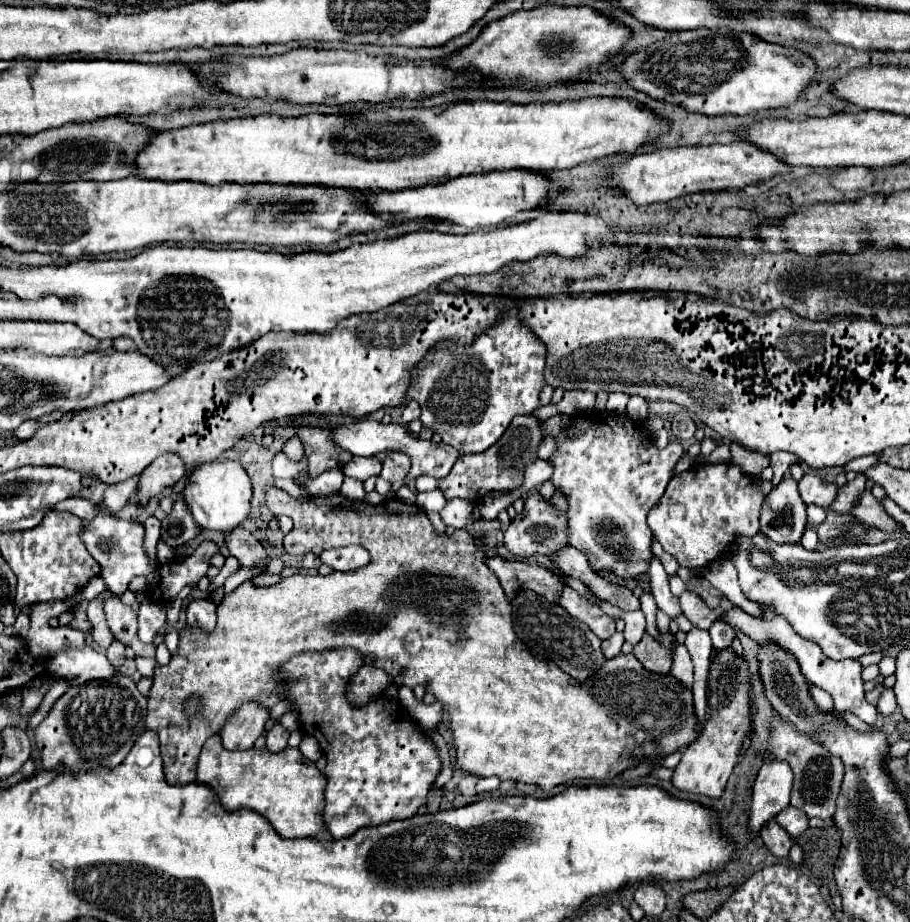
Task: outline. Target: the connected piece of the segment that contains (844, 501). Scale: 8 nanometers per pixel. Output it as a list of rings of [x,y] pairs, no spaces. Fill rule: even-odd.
[[[858,474],[852,482],[840,486],[836,500],[830,504],[830,510],[838,512],[838,514],[850,514],[850,510],[858,504],[858,498],[864,490],[864,484],[866,484],[866,478],[862,478],[862,474]]]

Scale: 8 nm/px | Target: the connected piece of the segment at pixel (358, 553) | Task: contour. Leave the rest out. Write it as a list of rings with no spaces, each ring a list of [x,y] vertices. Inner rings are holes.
[[[346,546],[346,548],[324,550],[320,554],[320,560],[338,572],[348,572],[366,566],[370,562],[370,554],[362,546]]]

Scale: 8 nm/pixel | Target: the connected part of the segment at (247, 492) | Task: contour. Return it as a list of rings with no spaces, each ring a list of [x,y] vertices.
[[[216,460],[208,464],[198,464],[190,474],[182,490],[182,498],[196,518],[196,522],[208,530],[228,532],[240,526],[250,514],[252,486],[246,470],[236,460]]]

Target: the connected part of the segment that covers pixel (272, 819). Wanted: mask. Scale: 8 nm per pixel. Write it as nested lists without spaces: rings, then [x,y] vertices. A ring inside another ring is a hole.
[[[218,736],[202,746],[198,758],[198,782],[210,786],[226,810],[250,808],[264,816],[282,838],[308,838],[324,830],[320,812],[324,808],[324,774],[314,762],[304,760],[298,748],[270,752],[256,750],[224,750]]]

